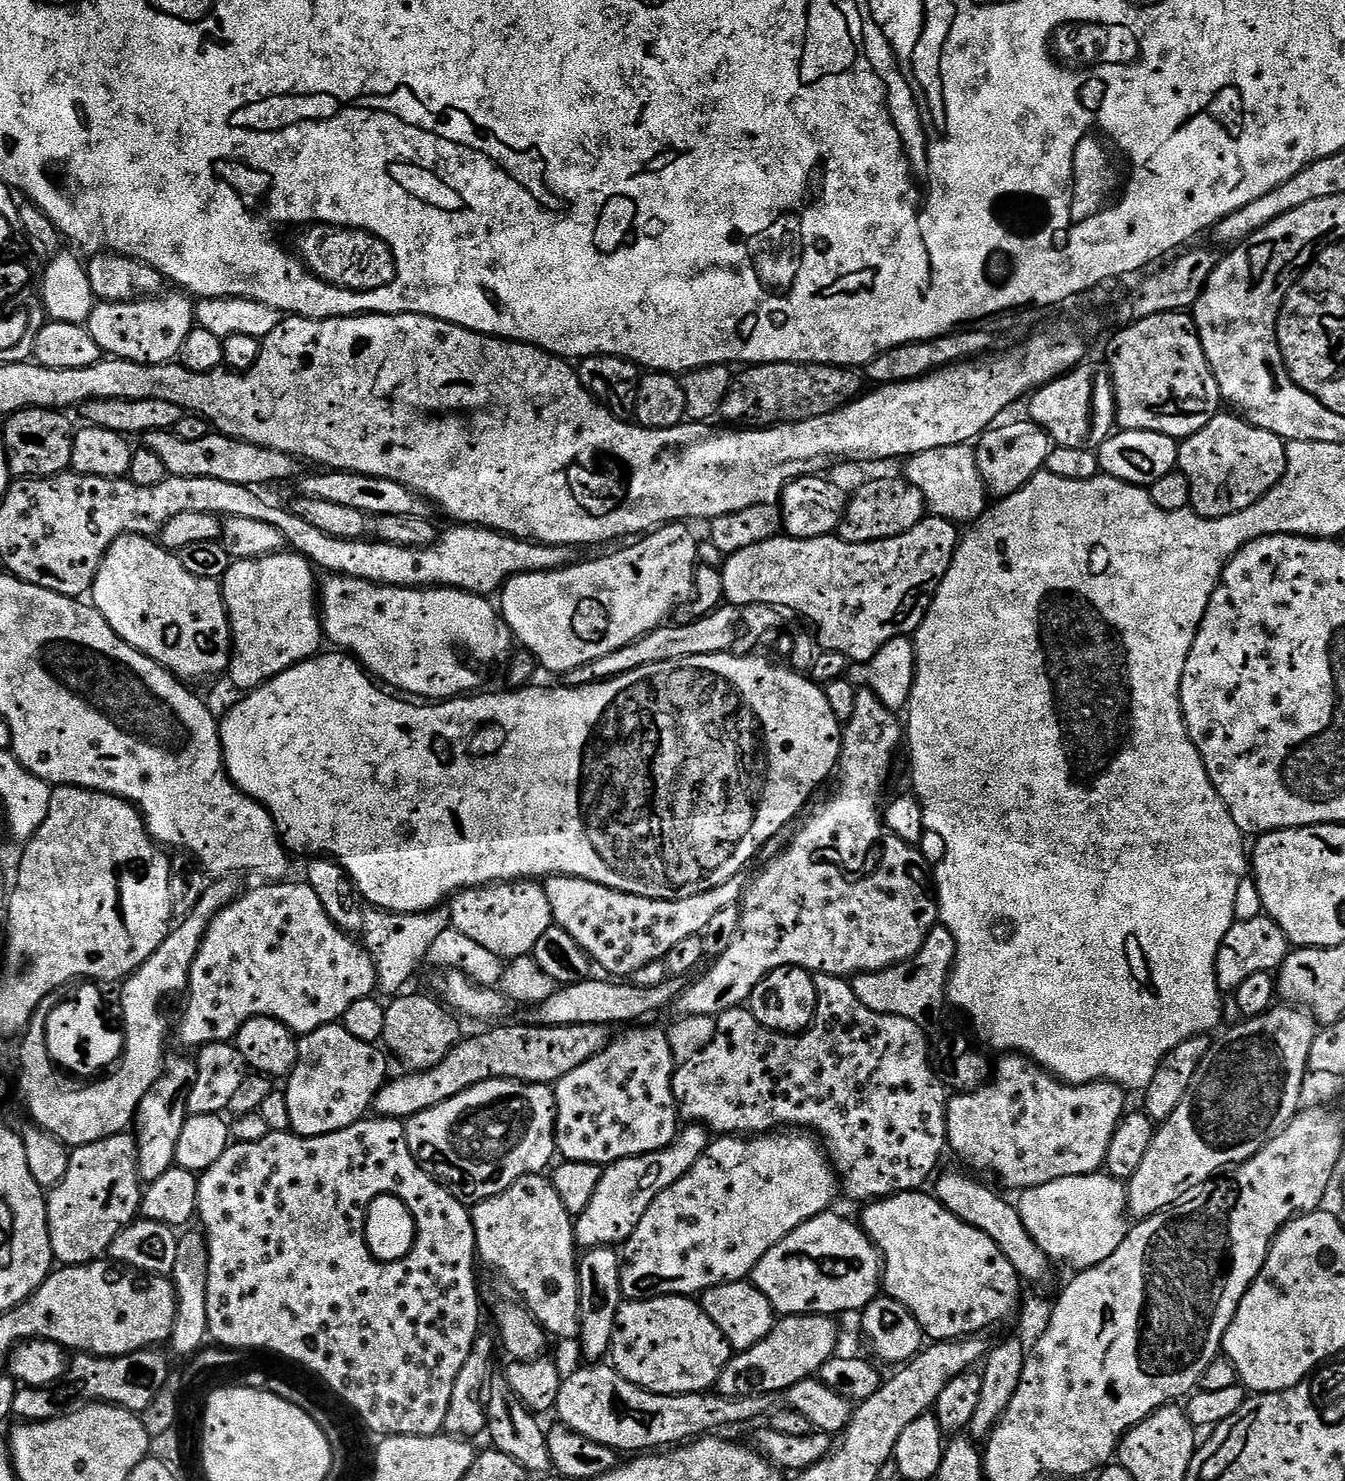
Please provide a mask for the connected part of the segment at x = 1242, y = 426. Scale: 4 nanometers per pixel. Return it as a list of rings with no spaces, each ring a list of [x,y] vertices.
[[[1218,414],[1198,434],[1187,436],[1178,444],[1178,470],[1190,482],[1191,511],[1197,512],[1206,520],[1217,520],[1230,514],[1238,514],[1246,510],[1246,506],[1254,506],[1258,498],[1262,498],[1284,476],[1286,468],[1287,443],[1278,434],[1270,430],[1262,430],[1249,424],[1239,415],[1224,416]]]

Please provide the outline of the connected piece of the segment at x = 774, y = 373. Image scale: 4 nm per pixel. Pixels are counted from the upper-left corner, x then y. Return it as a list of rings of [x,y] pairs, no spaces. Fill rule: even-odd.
[[[753,364],[745,367],[741,376],[737,375],[732,381],[732,385],[728,388],[726,398],[722,402],[719,410],[721,417],[725,416],[727,423],[732,426],[743,426],[744,428],[771,428],[773,424],[793,424],[799,420],[806,418],[818,418],[822,414],[830,414],[834,410],[838,410],[842,406],[846,406],[857,396],[861,395],[860,380],[862,384],[862,376],[859,371],[851,368],[839,368],[836,364]]]

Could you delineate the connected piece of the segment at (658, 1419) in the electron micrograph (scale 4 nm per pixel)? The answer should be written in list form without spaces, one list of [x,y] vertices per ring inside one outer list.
[[[592,1362],[588,1368],[580,1368],[563,1377],[558,1390],[558,1402],[554,1409],[563,1427],[569,1428],[571,1432],[577,1432],[585,1436],[590,1442],[598,1442],[607,1448],[613,1448],[617,1454],[632,1452],[631,1454],[648,1454],[653,1450],[664,1450],[667,1444],[680,1446],[685,1442],[691,1442],[697,1438],[708,1438],[719,1428],[728,1428],[731,1424],[744,1424],[755,1416],[771,1413],[777,1407],[775,1395],[771,1396],[747,1396],[746,1398],[726,1398],[719,1394],[705,1394],[703,1392],[691,1392],[690,1394],[674,1394],[663,1396],[647,1392],[644,1388],[634,1386],[634,1382],[626,1382],[622,1374],[604,1362]]]

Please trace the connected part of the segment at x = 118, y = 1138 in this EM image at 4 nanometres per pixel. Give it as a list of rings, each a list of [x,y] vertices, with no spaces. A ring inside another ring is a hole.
[[[127,1131],[70,1152],[66,1178],[47,1193],[48,1229],[53,1257],[61,1265],[91,1264],[107,1253],[114,1238],[137,1219],[142,1195],[135,1135]]]

